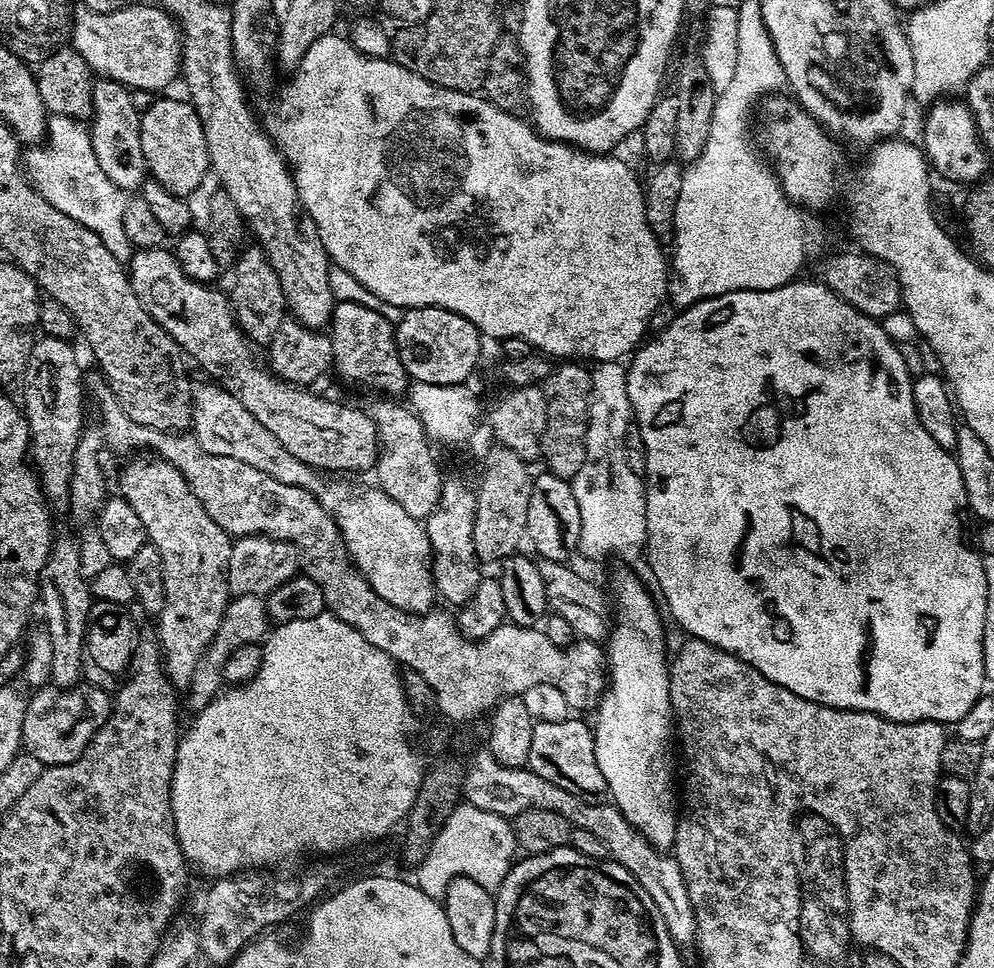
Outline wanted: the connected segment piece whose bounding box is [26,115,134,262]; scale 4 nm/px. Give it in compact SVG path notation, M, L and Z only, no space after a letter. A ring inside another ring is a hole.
M49 115L43 148L40 160L26 168L32 187L37 188L50 206L62 210L62 214L74 218L74 222L82 222L82 226L94 230L94 234L102 238L102 246L106 246L114 258L122 262L131 261L134 247L127 240L123 226L126 193L124 189L114 186L114 182L106 178L102 166L98 166L98 158L92 149L91 131L79 119Z

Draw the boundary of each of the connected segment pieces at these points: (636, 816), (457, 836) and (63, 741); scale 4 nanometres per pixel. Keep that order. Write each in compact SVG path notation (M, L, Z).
M620 584L616 588L616 625L608 636L606 644L606 687L601 696L598 707L595 709L596 724L594 723L594 735L596 737L596 757L598 758L598 770L602 770L602 778L608 783L608 795L611 803L622 810L622 814L634 827L648 839L653 846L661 850L668 850L676 843L676 822L678 819L678 796L672 793L672 744L674 748L674 717L672 715L672 703L670 702L670 682L668 681L669 657L664 657L664 628L660 625L660 616L648 597L648 592L640 584Z
M462 802L447 819L429 854L416 869L417 889L425 899L441 901L449 882L455 877L464 876L474 879L488 891L497 891L514 863L516 849L516 838L507 817Z
M87 682L75 684L73 688L37 687L27 697L21 732L23 751L34 755L45 766L74 762L110 718L112 701L105 689Z

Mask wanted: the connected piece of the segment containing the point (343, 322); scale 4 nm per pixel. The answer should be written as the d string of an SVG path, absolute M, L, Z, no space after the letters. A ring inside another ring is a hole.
M345 300L339 301L332 311L332 319L330 321L330 335L332 337L332 351L334 353L334 368L335 371L340 371L340 376L344 380L349 380L352 384L361 384L364 388L373 388L376 394L387 394L389 397L396 398L401 394L399 392L407 393L410 388L410 377L408 371L402 366L402 358L400 357L399 350L396 349L396 330L393 321L387 320L384 315L378 310L362 306L358 302L346 302Z

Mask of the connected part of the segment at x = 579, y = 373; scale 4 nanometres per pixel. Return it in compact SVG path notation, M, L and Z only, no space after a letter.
M564 362L553 367L544 379L542 389L546 402L546 430L540 439L542 464L558 478L572 481L586 462L586 434L588 433L588 400L592 396L592 374L583 363Z

